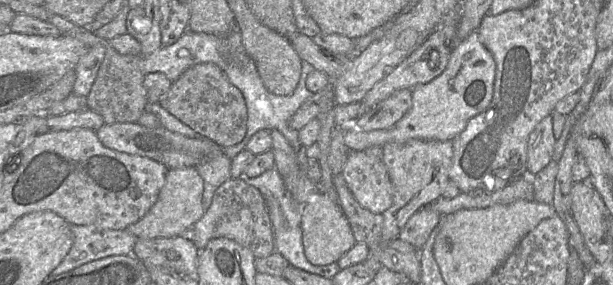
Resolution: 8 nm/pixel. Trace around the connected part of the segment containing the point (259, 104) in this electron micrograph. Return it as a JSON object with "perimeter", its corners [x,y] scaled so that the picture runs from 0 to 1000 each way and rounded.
{"perimeter":[[[302,112],[284,154],[263,161],[241,196],[228,196],[228,242],[235,260],[251,253],[266,256],[284,288],[315,228],[341,218],[356,228],[369,256],[374,284],[396,330],[403,379],[403,460],[398,488],[387,509],[365,516],[362,523],[364,540],[378,565],[401,519],[403,502],[418,463],[450,453],[460,467],[478,516],[488,589],[499,607],[502,586],[501,516],[488,495],[486,456],[473,449],[471,428],[491,365],[512,330],[499,305],[499,277],[502,260],[512,246],[511,232],[493,211],[489,274],[480,319],[470,333],[445,330],[429,298],[416,221],[403,193],[392,144],[392,123],[374,116],[369,126],[352,126],[333,112]]]}

